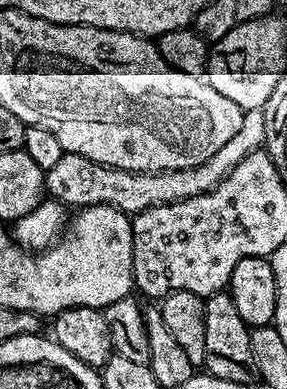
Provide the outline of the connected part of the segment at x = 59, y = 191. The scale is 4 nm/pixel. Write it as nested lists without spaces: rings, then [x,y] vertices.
[[[245,110],[242,128],[234,132],[234,137],[226,143],[226,148],[218,148],[210,160],[198,164],[194,168],[185,170],[159,170],[158,172],[134,172],[133,170],[123,170],[113,166],[103,166],[94,160],[86,160],[86,156],[77,154],[66,154],[54,168],[50,168],[44,175],[44,189],[49,199],[63,203],[68,208],[83,208],[85,206],[113,206],[118,208],[124,214],[129,216],[142,212],[151,206],[161,206],[178,200],[186,200],[190,196],[205,194],[207,190],[213,190],[227,174],[238,165],[243,158],[252,150],[259,150],[264,146],[264,111],[263,110]]]

